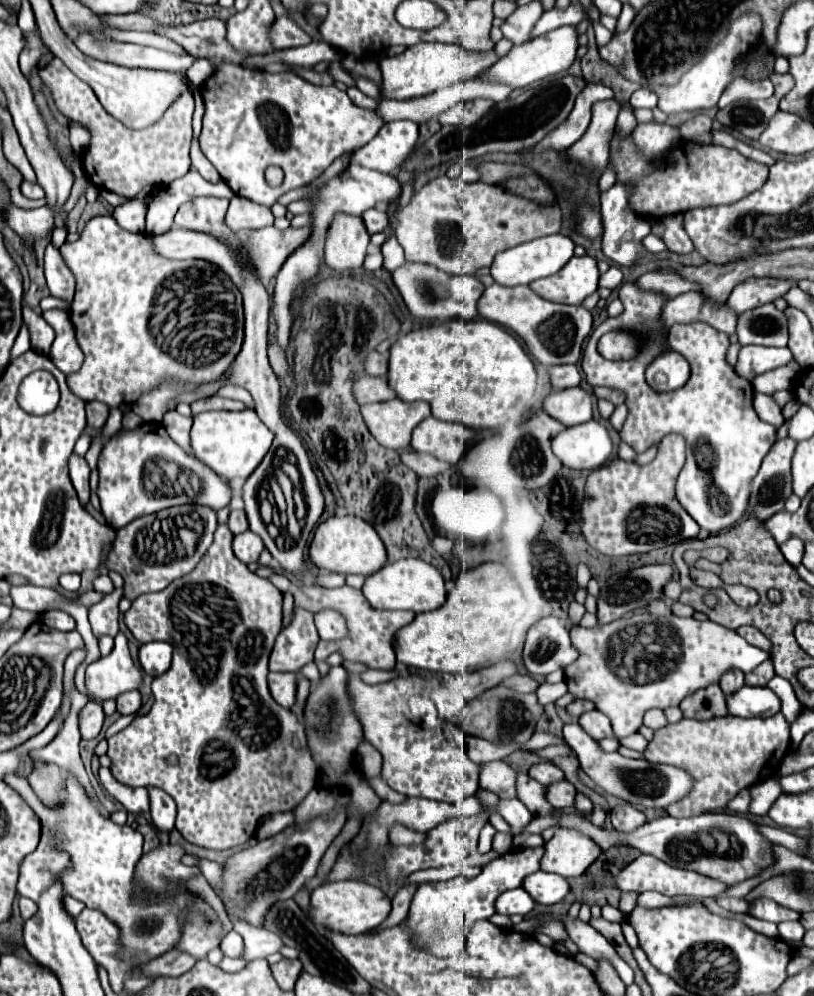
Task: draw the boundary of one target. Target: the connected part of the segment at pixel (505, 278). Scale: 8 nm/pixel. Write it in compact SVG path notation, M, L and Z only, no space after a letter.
M548 235L548 237L540 237L522 245L516 245L512 249L506 249L502 253L496 255L490 273L494 277L496 283L504 285L504 287L518 287L518 285L530 285L536 279L542 277L550 277L554 273L558 273L574 255L574 243L570 241L570 237L566 235Z

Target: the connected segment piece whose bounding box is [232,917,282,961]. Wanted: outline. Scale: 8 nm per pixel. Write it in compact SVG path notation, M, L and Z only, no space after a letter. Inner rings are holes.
M232 917L232 923L234 923L234 931L238 931L244 939L244 953L240 959L254 961L254 959L268 957L268 955L280 951L282 939L278 935L274 935L266 929L256 929L236 917Z

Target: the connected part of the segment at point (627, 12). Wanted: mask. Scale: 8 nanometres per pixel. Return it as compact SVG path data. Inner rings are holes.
M624 5L622 15L620 15L620 19L618 19L618 25L616 25L616 33L624 33L624 31L630 27L634 15L636 15L636 13L632 11L632 7L630 7L630 5Z

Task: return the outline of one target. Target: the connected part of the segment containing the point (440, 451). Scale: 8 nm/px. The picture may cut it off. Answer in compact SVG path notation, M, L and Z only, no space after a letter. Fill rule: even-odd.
M428 417L412 431L410 445L418 453L428 453L450 465L456 465L464 457L466 445L472 437L474 431L462 423L446 423Z

